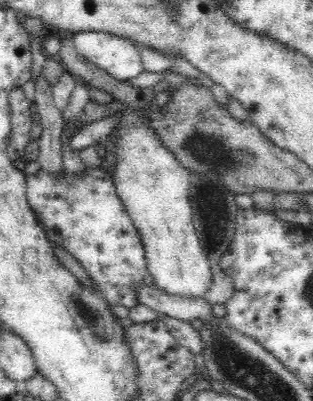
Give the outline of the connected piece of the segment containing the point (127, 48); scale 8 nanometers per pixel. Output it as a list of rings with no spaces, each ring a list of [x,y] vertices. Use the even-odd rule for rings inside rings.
[[[89,31],[77,32],[71,40],[83,57],[119,81],[133,79],[144,71],[138,46],[127,38]]]

